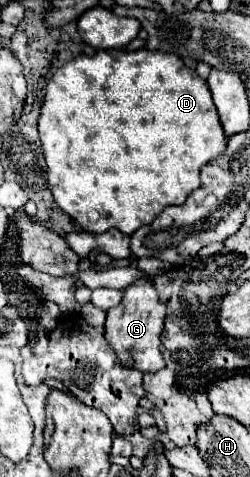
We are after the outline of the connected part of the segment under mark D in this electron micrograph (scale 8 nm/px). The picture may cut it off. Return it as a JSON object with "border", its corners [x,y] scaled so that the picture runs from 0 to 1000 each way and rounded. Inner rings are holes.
{"border":[[[592,103],[392,107],[376,119],[320,115],[312,124],[248,136],[184,178],[176,220],[168,220],[168,237],[152,249],[152,279],[160,279],[160,296],[168,296],[168,321],[176,321],[176,333],[192,346],[192,384],[208,392],[216,421],[240,430],[240,438],[264,442],[328,480],[344,480],[360,488],[416,488],[416,484],[464,476],[504,493],[528,493],[552,476],[616,463],[648,447],[656,434],[728,430],[744,421],[744,413],[776,396],[800,392],[800,354],[824,342],[840,342],[848,333],[880,329],[896,321],[904,296],[912,296],[824,170],[776,145],[752,145],[712,115],[648,111],[648,107],[592,107]]]}

